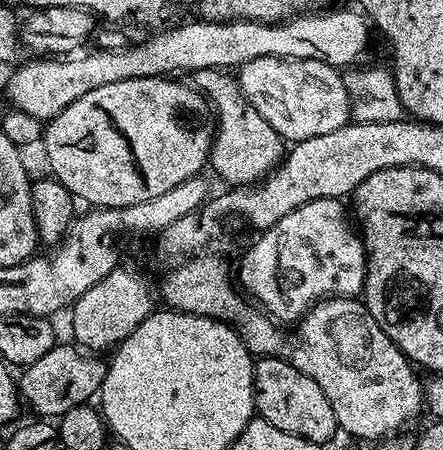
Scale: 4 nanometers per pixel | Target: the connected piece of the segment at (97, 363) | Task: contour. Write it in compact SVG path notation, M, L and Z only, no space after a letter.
M73 344L61 345L53 345L47 356L39 356L35 364L24 367L19 374L19 391L24 405L29 405L37 413L34 415L45 420L56 419L67 412L67 408L83 406L96 399L105 379L107 362L104 357L94 356Z

